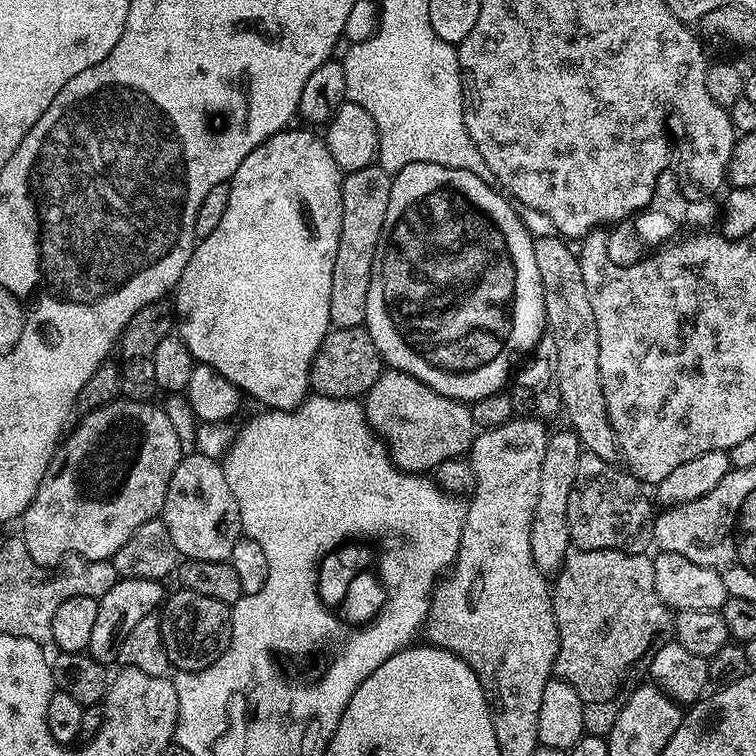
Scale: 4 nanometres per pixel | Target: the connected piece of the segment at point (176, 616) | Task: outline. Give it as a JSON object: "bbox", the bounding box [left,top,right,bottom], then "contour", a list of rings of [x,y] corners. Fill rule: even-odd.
{"bbox":[160,588,232,672],"contour":[[[180,588],[169,595],[162,604],[160,625],[162,626],[162,642],[164,652],[168,655],[169,665],[181,672],[197,672],[213,664],[228,649],[232,633],[232,609],[229,605],[218,602],[218,598],[205,598],[202,594],[194,594],[189,588]]]}

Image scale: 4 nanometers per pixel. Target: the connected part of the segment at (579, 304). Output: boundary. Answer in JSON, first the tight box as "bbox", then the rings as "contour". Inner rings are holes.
{"bbox":[532,235,618,461],"contour":[[[537,235],[532,241],[534,262],[538,262],[538,274],[542,282],[544,295],[544,314],[546,332],[553,336],[558,346],[558,366],[560,402],[563,415],[568,415],[571,431],[579,438],[584,452],[593,452],[598,458],[615,461],[618,456],[616,435],[610,426],[606,414],[606,398],[602,394],[602,378],[598,370],[598,326],[594,322],[594,310],[590,306],[590,297],[586,295],[586,282],[582,282],[580,258],[575,251],[568,249],[569,241],[559,235]]]}

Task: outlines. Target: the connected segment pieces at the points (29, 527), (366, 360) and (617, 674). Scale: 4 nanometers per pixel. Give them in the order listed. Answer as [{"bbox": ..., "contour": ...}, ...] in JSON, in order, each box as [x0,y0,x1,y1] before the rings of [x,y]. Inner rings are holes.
[{"bbox":[22,398,182,568],"contour":[[[117,398],[112,403],[86,414],[79,423],[80,425],[73,432],[71,429],[63,437],[62,446],[57,447],[55,454],[52,455],[52,461],[48,464],[46,474],[38,486],[36,497],[32,499],[22,517],[22,523],[24,523],[22,538],[26,542],[26,550],[30,550],[30,558],[34,558],[34,562],[38,562],[43,568],[51,568],[59,564],[66,556],[81,556],[87,560],[111,560],[112,555],[118,550],[122,550],[126,538],[130,538],[130,534],[134,534],[134,530],[138,530],[138,526],[142,526],[142,522],[155,520],[163,513],[170,478],[182,459],[177,431],[174,430],[173,423],[167,417],[165,409],[160,404],[156,405],[156,402]]]},{"bbox":[309,325,384,399],"contour":[[[363,325],[331,329],[312,363],[309,387],[319,396],[332,399],[357,399],[368,392],[384,371],[380,351]]]},{"bbox":[550,550,674,737],"contour":[[[570,550],[564,559],[564,565],[560,567],[559,572],[554,577],[554,583],[550,588],[552,594],[552,609],[554,610],[554,618],[558,626],[558,634],[560,635],[560,649],[556,655],[555,675],[559,679],[564,680],[578,694],[578,698],[586,705],[584,709],[584,731],[589,736],[607,737],[608,731],[614,726],[616,714],[620,710],[621,703],[618,697],[621,695],[620,687],[628,680],[628,675],[632,672],[632,667],[641,660],[641,662],[649,659],[650,653],[657,646],[665,643],[669,639],[670,633],[674,628],[674,616],[667,604],[658,598],[658,594],[654,590],[654,566],[652,565],[652,556],[644,552],[619,552],[618,550]],[[592,708],[601,708],[600,716],[596,716],[596,712]]]}]

